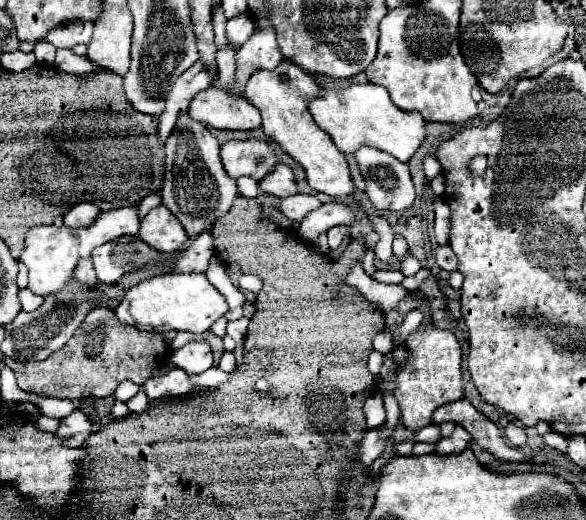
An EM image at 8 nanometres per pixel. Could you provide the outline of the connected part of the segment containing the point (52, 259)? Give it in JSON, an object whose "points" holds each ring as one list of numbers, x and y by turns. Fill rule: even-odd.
{"points":[[136,205,134,207,124,207,124,209,114,209,114,211,104,211,98,215,96,221,92,221,88,227,80,229,70,229,70,227,56,227,56,225,46,225,46,227,34,227,26,235,26,249,20,257,20,261,28,267,28,287,40,295,56,295,66,287,66,283,74,277,74,269,80,259,90,259,92,251,108,241,114,241,122,235,136,235,140,227,140,219,136,215]]}

